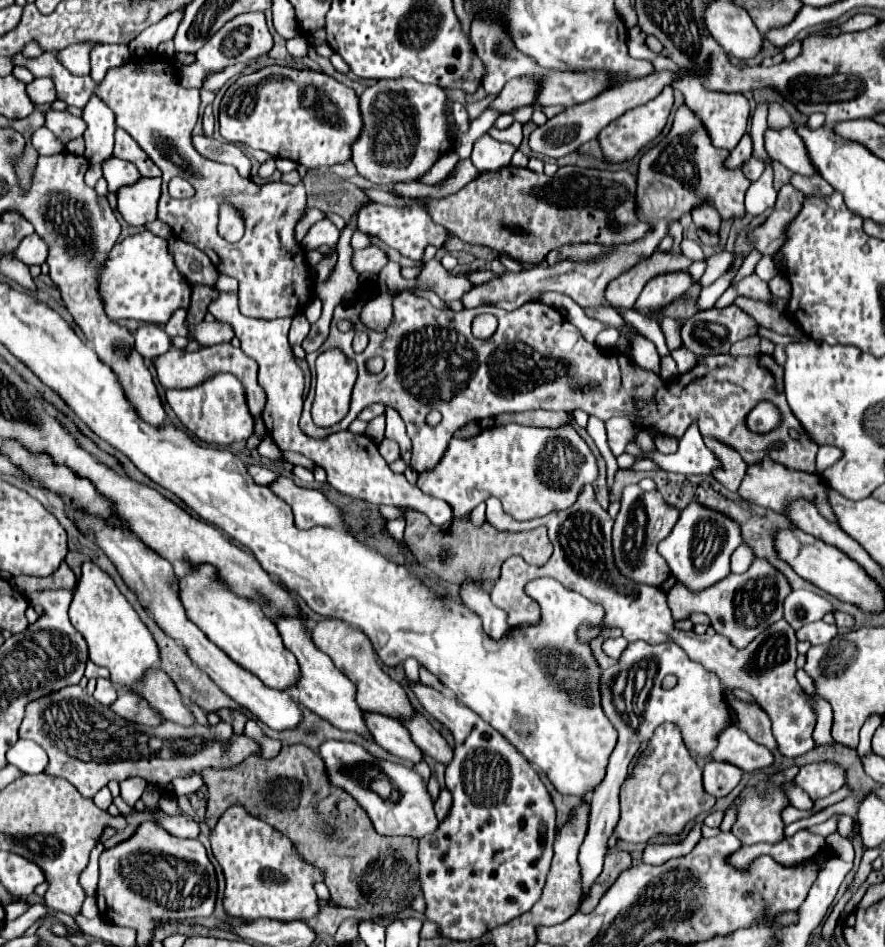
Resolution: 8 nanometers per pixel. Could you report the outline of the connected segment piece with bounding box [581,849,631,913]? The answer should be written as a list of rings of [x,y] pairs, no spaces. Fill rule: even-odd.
[[[615,849],[615,851],[607,851],[607,857],[605,857],[605,865],[603,865],[603,871],[601,871],[601,877],[597,877],[595,885],[591,887],[591,893],[589,897],[585,899],[585,903],[581,905],[581,911],[587,913],[587,911],[593,911],[599,903],[599,899],[605,895],[605,891],[615,883],[615,879],[627,871],[631,867],[631,857],[627,851],[623,849]]]

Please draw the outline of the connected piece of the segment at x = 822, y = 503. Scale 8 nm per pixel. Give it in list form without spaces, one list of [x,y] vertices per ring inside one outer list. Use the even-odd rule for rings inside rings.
[[[767,457],[767,461],[761,461],[759,465],[751,465],[747,467],[747,475],[739,487],[739,495],[751,503],[757,503],[761,507],[769,507],[777,513],[783,513],[787,515],[789,513],[789,505],[799,501],[799,499],[807,499],[811,501],[817,511],[831,523],[837,523],[837,517],[829,505],[829,497],[827,497],[827,481],[825,479],[819,479],[817,473],[803,473],[803,471],[791,471],[775,461],[771,461]]]

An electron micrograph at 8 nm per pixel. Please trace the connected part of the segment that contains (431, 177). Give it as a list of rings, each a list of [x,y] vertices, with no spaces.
[[[451,150],[443,154],[441,158],[435,162],[435,165],[433,165],[423,177],[419,177],[417,181],[419,181],[419,183],[433,185],[433,183],[437,183],[437,181],[444,180],[459,161],[459,156],[453,151],[454,150]]]

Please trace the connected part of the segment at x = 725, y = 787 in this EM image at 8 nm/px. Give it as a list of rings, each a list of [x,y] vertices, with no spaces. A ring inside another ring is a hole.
[[[709,761],[703,767],[703,785],[705,791],[719,797],[725,797],[741,779],[743,771],[727,761]]]

